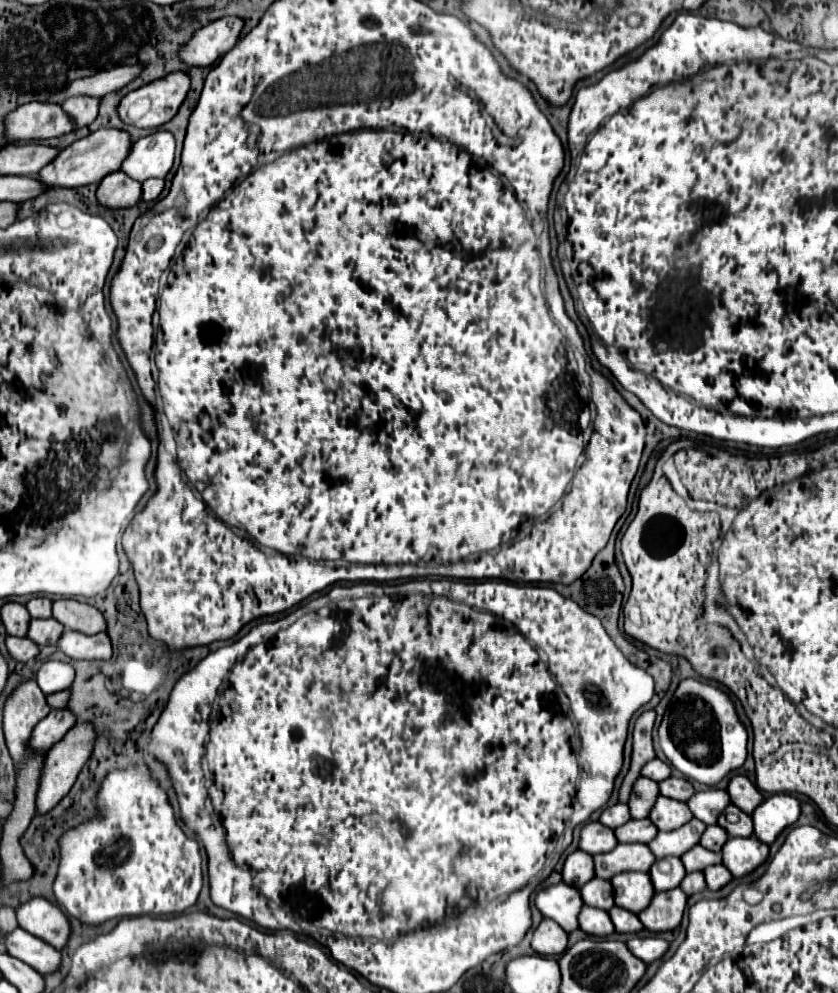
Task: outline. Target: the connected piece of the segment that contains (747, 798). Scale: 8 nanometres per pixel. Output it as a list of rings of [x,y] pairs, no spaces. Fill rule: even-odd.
[[[739,774],[729,780],[727,792],[729,792],[729,796],[731,796],[731,804],[739,806],[745,814],[751,814],[751,812],[755,810],[757,802],[763,800],[759,788],[755,788],[749,778],[739,776]]]

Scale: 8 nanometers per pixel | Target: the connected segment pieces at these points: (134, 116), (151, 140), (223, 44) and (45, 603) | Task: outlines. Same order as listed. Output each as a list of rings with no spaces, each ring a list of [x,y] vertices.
[[[173,72],[173,74],[169,74],[169,76],[161,78],[161,80],[155,80],[155,82],[143,86],[139,90],[133,90],[133,92],[125,94],[121,98],[119,106],[117,106],[117,114],[129,126],[135,126],[135,128],[159,128],[177,114],[177,110],[179,110],[181,102],[185,100],[187,92],[189,92],[189,78],[183,72]]]
[[[157,130],[145,138],[133,142],[131,152],[127,154],[121,170],[135,178],[137,182],[145,182],[149,178],[165,178],[173,168],[175,160],[175,138],[171,132]]]
[[[237,16],[219,18],[199,30],[181,46],[179,58],[187,66],[211,66],[217,58],[235,46],[243,20]]]
[[[45,596],[31,598],[27,602],[27,610],[29,610],[31,618],[49,618],[51,616],[51,600]]]

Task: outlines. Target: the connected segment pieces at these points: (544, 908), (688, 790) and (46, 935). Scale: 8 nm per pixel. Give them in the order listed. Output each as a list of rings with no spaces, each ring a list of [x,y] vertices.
[[[565,882],[549,886],[535,896],[535,906],[545,918],[555,920],[565,932],[579,928],[577,916],[583,906],[583,900],[577,888]]]
[[[667,778],[663,782],[659,782],[659,792],[667,798],[673,798],[673,800],[689,800],[689,796],[695,792],[693,786],[687,782],[687,780],[679,780],[679,778]]]
[[[31,898],[29,902],[21,904],[15,910],[15,914],[17,914],[19,928],[45,940],[53,948],[61,950],[67,944],[67,938],[69,938],[67,916],[49,900]]]

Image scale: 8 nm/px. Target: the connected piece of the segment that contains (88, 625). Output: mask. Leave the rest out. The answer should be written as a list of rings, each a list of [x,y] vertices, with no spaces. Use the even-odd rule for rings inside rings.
[[[55,600],[53,618],[61,622],[65,628],[77,630],[83,634],[97,634],[105,630],[103,614],[97,608],[77,600]]]

